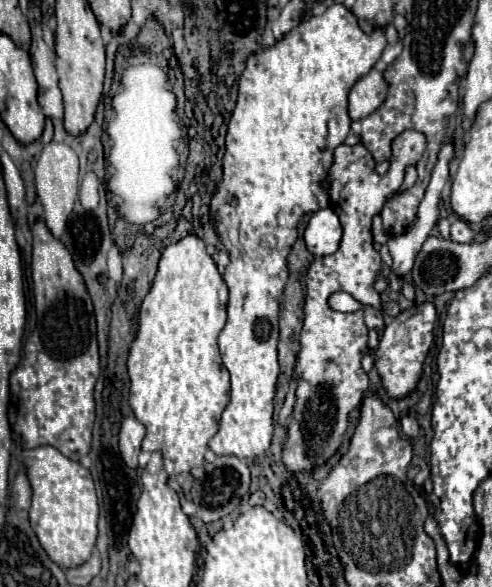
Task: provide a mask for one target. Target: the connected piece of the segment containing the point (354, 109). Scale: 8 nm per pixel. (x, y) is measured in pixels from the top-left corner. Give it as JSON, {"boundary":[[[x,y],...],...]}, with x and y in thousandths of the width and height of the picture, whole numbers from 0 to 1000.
{"boundary":[[[754,119],[738,129],[709,157],[709,198],[713,204],[734,204],[762,191],[787,164],[787,143],[770,119]]]}

